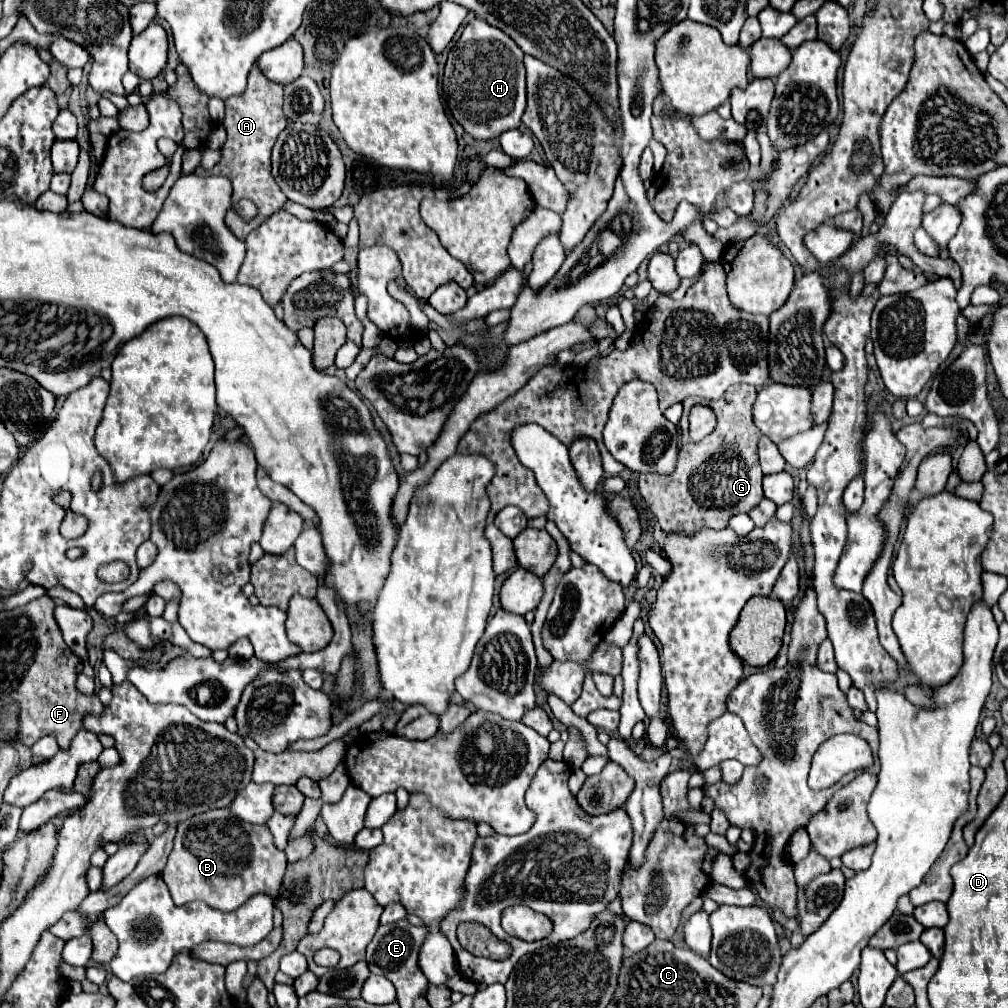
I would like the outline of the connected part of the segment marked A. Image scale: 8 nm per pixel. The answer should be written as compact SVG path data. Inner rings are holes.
M258 63L252 65L250 77L248 77L248 87L246 93L240 97L230 97L226 99L226 117L224 117L224 127L226 127L226 143L220 149L222 159L210 169L210 171L200 171L202 175L222 175L232 181L232 203L238 203L242 199L248 199L256 205L258 213L252 219L242 219L234 207L226 211L226 225L228 229L244 241L246 235L264 221L264 217L280 211L286 205L286 197L276 185L274 177L270 175L270 155L272 147L276 143L276 137L286 129L286 117L282 113L282 85L270 81L258 67Z

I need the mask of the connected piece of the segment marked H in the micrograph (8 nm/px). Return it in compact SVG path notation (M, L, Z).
M476 17L472 19L452 51L448 53L446 61L446 71L442 77L442 97L454 115L454 119L464 127L466 133L470 133L474 139L494 139L500 137L508 129L520 127L520 119L526 109L526 73L524 73L524 63L522 63L522 49L508 37L504 31L488 25L484 19Z

